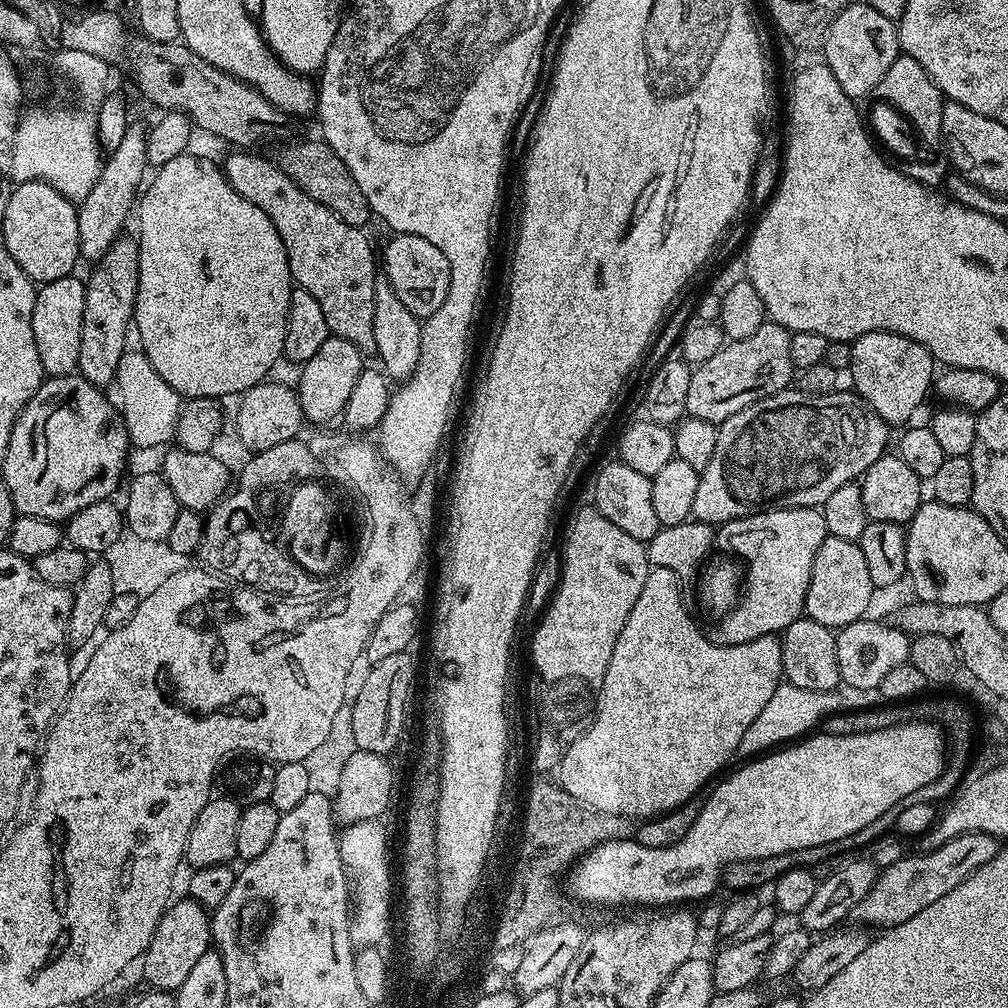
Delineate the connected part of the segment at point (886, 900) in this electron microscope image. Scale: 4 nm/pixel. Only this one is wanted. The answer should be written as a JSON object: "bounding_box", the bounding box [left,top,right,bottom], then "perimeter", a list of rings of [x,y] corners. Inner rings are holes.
{"bounding_box":[854,832,1001,930],"perimeter":[[[971,832],[958,838],[950,838],[950,842],[940,848],[921,851],[921,856],[906,854],[900,861],[879,873],[870,894],[866,894],[862,902],[858,902],[854,913],[855,923],[869,929],[883,930],[906,922],[906,918],[914,918],[914,914],[926,910],[926,906],[938,902],[938,898],[950,894],[954,886],[958,886],[966,878],[970,878],[970,874],[986,866],[986,862],[998,855],[1001,847],[1001,841],[997,837]]]}

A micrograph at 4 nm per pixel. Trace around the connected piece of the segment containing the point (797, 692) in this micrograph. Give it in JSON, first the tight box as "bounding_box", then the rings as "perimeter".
{"bounding_box":[739,682,880,758],"perimeter":[[[781,682],[778,690],[774,690],[774,695],[770,697],[770,702],[766,702],[766,707],[759,712],[758,718],[754,718],[750,730],[746,730],[746,734],[742,734],[739,755],[744,758],[759,757],[777,746],[784,746],[789,742],[796,742],[807,737],[815,729],[812,728],[815,724],[817,727],[824,717],[832,715],[833,712],[855,708],[875,708],[880,703],[879,688],[819,692],[818,690],[802,690],[793,684]]]}

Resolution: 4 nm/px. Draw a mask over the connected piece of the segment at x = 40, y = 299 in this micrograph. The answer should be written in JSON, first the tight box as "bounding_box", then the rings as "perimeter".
{"bounding_box":[32,274,84,377],"perimeter":[[[73,274],[66,278],[58,278],[58,282],[39,285],[32,329],[34,330],[34,346],[38,346],[38,358],[45,377],[70,376],[78,369],[78,354],[82,346],[82,314],[84,313],[83,279]]]}

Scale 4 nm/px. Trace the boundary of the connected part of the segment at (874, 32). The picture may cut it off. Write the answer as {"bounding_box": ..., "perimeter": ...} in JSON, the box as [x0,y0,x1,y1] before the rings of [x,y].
{"bounding_box":[822,2,902,102],"perimeter":[[[849,2],[846,10],[834,18],[834,22],[828,31],[828,37],[824,39],[822,49],[823,63],[838,78],[838,86],[854,102],[860,102],[863,96],[871,97],[875,93],[878,82],[890,66],[902,54],[900,46],[900,33],[897,21],[891,20],[886,14],[878,14],[870,6],[863,2]]]}

